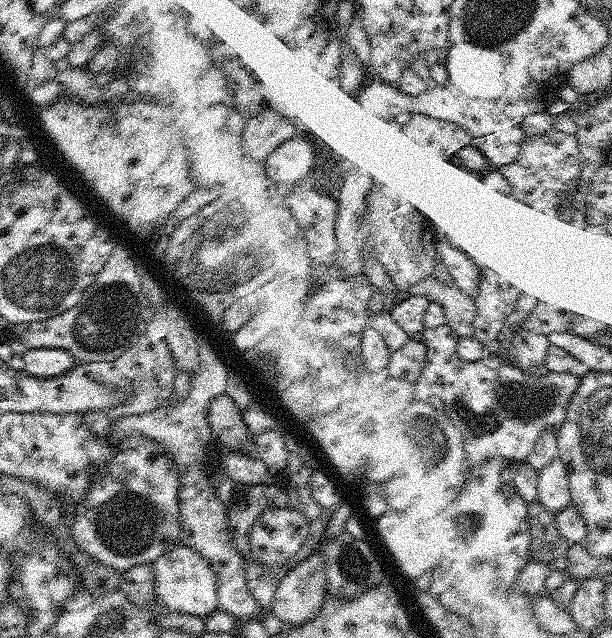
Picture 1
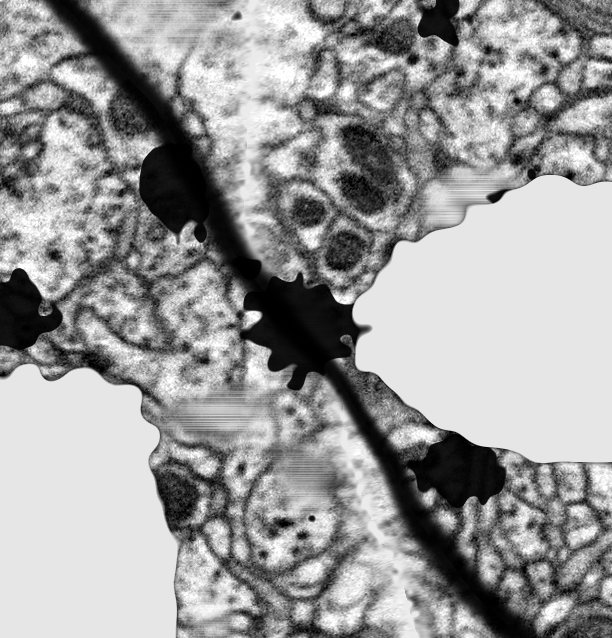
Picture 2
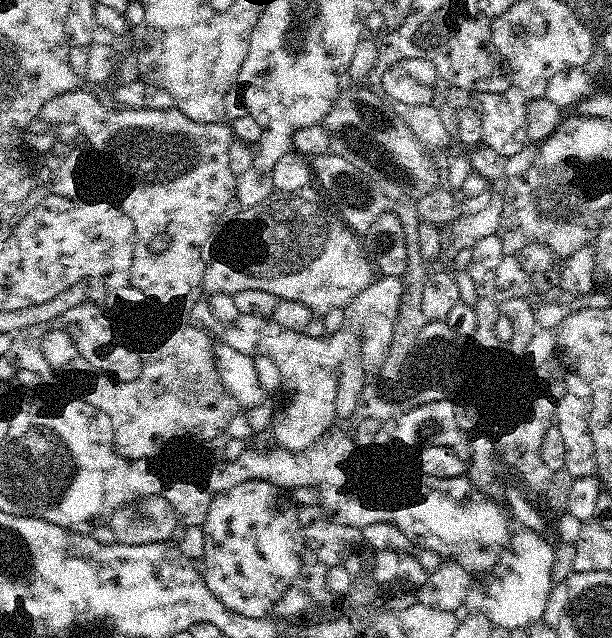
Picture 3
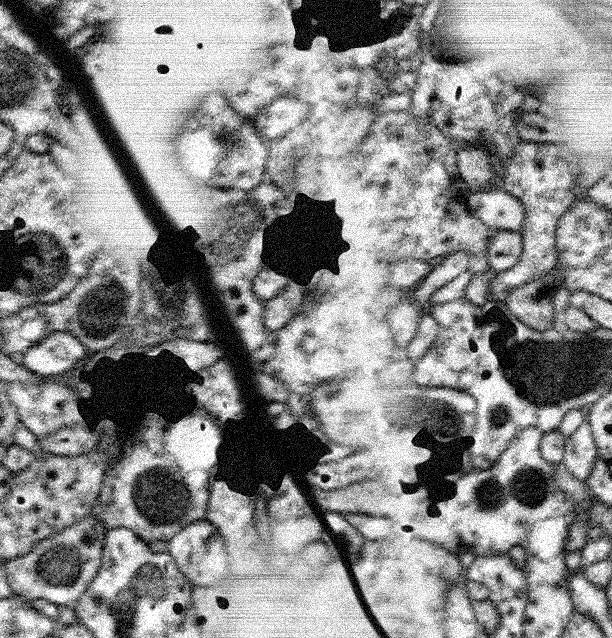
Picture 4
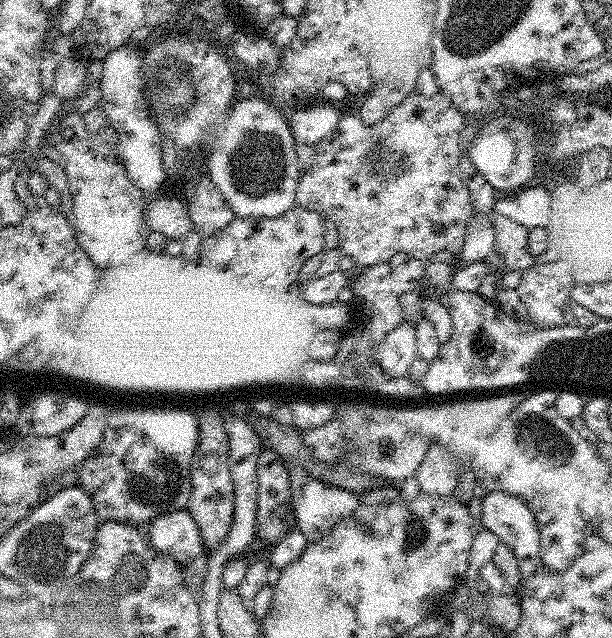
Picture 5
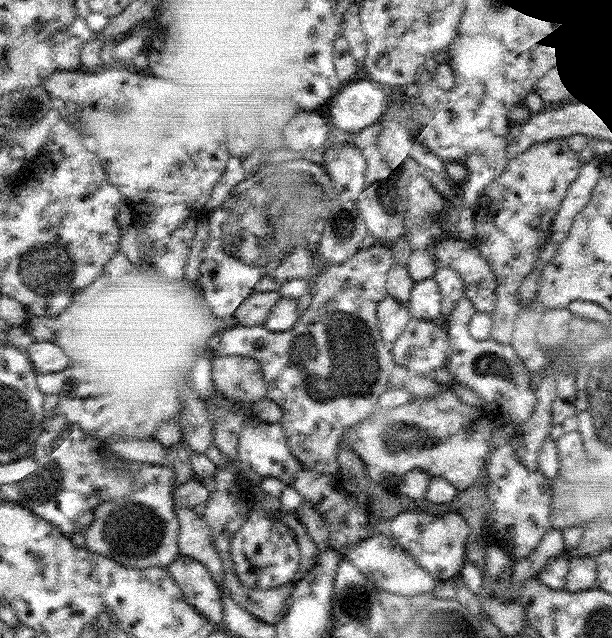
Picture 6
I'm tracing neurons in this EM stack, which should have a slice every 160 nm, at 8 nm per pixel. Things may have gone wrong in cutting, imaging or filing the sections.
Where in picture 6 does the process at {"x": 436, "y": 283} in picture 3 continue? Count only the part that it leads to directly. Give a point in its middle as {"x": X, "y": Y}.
{"x": 391, "y": 316}

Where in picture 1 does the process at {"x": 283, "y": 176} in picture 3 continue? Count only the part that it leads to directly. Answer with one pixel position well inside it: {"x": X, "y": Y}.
{"x": 292, "y": 160}

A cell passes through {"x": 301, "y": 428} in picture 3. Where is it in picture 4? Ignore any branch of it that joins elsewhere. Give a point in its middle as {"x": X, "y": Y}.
{"x": 319, "y": 345}

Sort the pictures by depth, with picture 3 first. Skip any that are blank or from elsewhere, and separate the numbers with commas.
3, 2, 6, 1, 4, 5

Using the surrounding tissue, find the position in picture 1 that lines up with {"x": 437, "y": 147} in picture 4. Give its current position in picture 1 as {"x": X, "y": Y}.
{"x": 464, "y": 126}

